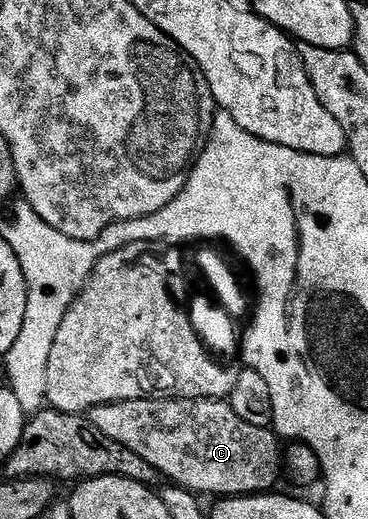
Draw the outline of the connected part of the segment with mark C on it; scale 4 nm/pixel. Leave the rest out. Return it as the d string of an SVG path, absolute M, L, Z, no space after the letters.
M144 399L141 401L118 401L117 403L93 407L89 410L89 416L93 427L97 427L97 431L105 431L105 435L109 435L109 439L117 439L117 443L121 443L121 447L129 447L129 451L141 455L141 459L145 459L145 463L149 463L159 472L160 478L166 479L170 484L180 485L182 489L187 489L189 492L196 495L212 493L215 499L241 497L253 493L265 493L274 490L276 486L278 486L275 484L279 481L279 473L281 477L280 438L276 436L271 429L253 427L253 423L245 423L245 419L240 419L237 415L237 411L233 411L233 407L226 400L206 401L205 399L197 399L196 401L156 401L154 399Z

